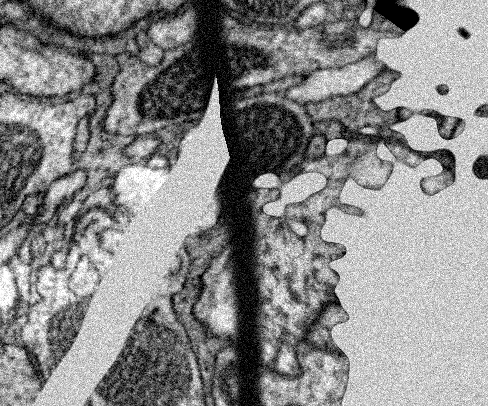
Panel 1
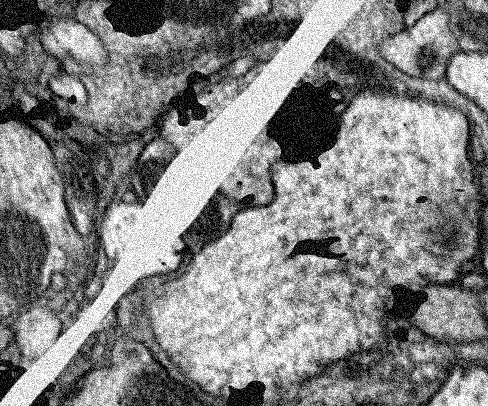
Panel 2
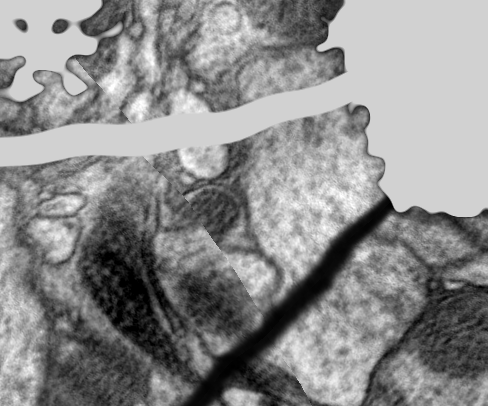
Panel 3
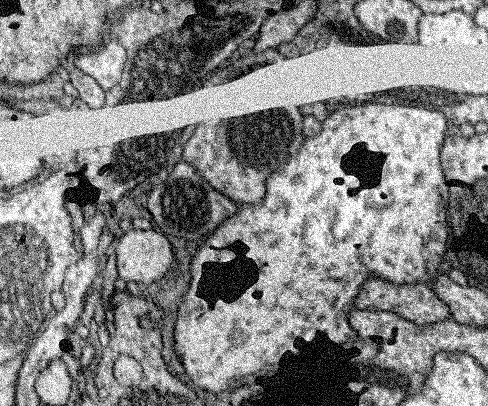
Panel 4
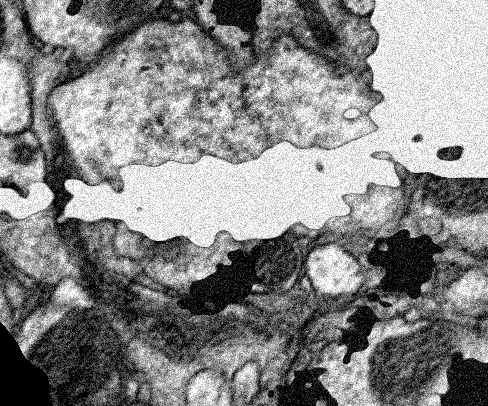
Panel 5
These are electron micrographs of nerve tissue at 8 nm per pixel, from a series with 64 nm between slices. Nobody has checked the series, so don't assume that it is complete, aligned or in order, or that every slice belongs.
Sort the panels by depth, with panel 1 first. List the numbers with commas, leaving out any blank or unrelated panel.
1, 4, 3, 5, 2

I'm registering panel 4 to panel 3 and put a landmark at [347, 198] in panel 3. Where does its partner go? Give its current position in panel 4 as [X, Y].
[287, 300]

